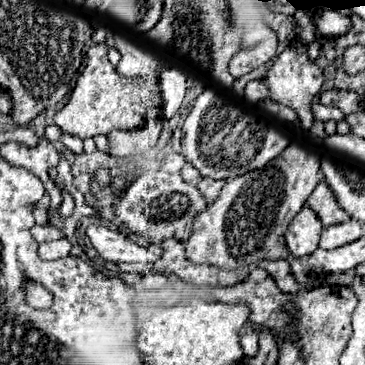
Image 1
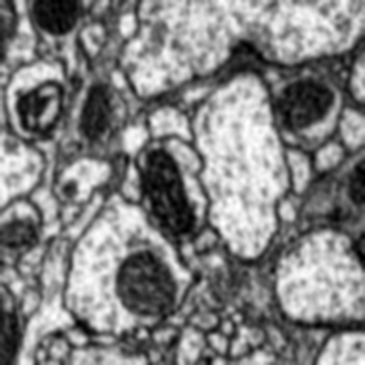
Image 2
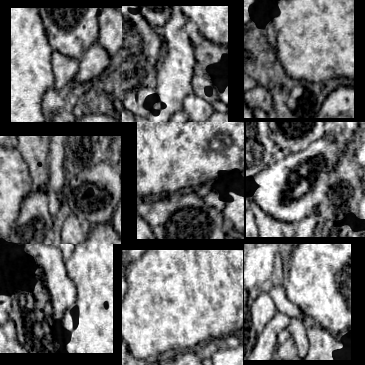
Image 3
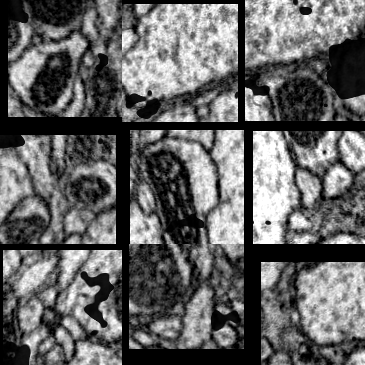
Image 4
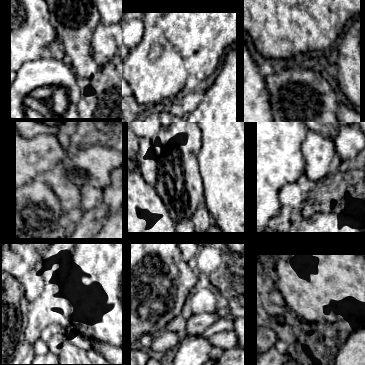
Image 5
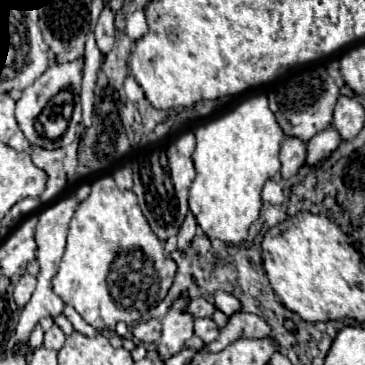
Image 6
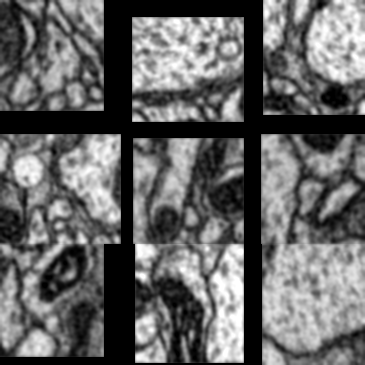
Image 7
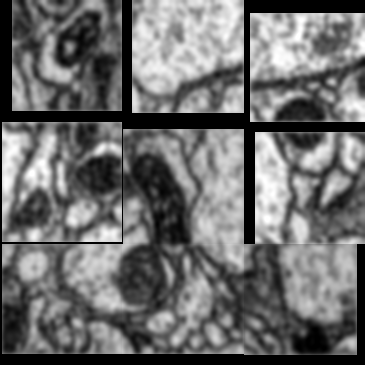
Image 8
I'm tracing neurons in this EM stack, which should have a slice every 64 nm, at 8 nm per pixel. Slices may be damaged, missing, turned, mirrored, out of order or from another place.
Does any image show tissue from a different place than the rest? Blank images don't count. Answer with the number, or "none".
1

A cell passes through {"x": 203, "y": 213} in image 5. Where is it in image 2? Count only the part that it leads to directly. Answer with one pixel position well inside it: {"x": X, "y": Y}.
{"x": 208, "y": 240}

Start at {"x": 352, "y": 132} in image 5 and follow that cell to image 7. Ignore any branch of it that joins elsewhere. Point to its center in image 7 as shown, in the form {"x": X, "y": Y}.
{"x": 338, "y": 199}

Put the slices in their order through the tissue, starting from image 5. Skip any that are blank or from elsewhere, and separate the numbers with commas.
5, 2, 6, 4, 3, 8, 7

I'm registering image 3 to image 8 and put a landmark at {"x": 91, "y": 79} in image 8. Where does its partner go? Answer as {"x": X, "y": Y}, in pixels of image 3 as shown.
{"x": 325, "y": 205}

